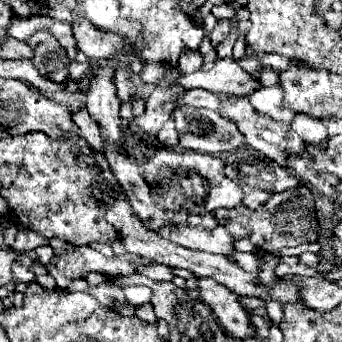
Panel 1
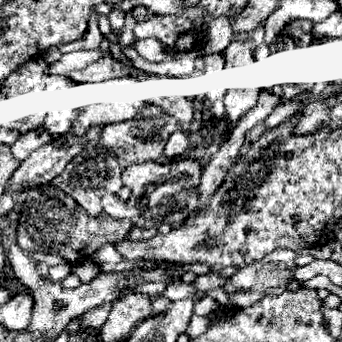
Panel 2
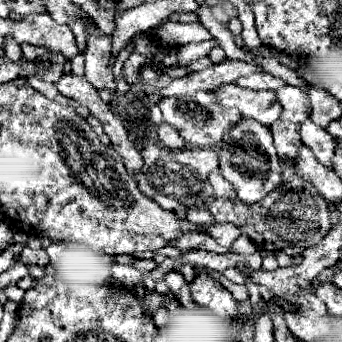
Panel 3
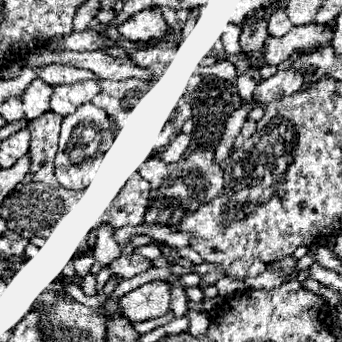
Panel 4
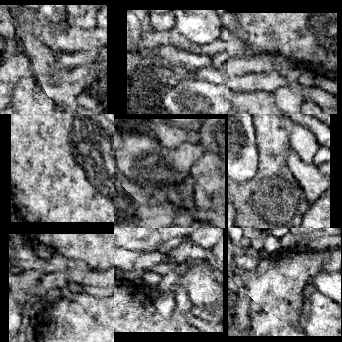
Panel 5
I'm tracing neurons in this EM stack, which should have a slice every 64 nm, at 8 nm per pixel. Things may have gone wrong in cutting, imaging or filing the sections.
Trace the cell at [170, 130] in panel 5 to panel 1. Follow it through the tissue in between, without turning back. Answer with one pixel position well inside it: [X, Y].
[169, 136]

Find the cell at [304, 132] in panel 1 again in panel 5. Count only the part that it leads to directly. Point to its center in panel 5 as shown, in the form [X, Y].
[304, 143]

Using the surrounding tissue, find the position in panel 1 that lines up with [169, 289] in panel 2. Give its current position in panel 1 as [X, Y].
[175, 273]

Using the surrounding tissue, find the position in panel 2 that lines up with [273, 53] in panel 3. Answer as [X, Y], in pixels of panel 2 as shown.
[67, 46]

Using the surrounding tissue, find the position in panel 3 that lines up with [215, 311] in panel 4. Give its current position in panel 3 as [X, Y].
[143, 298]

